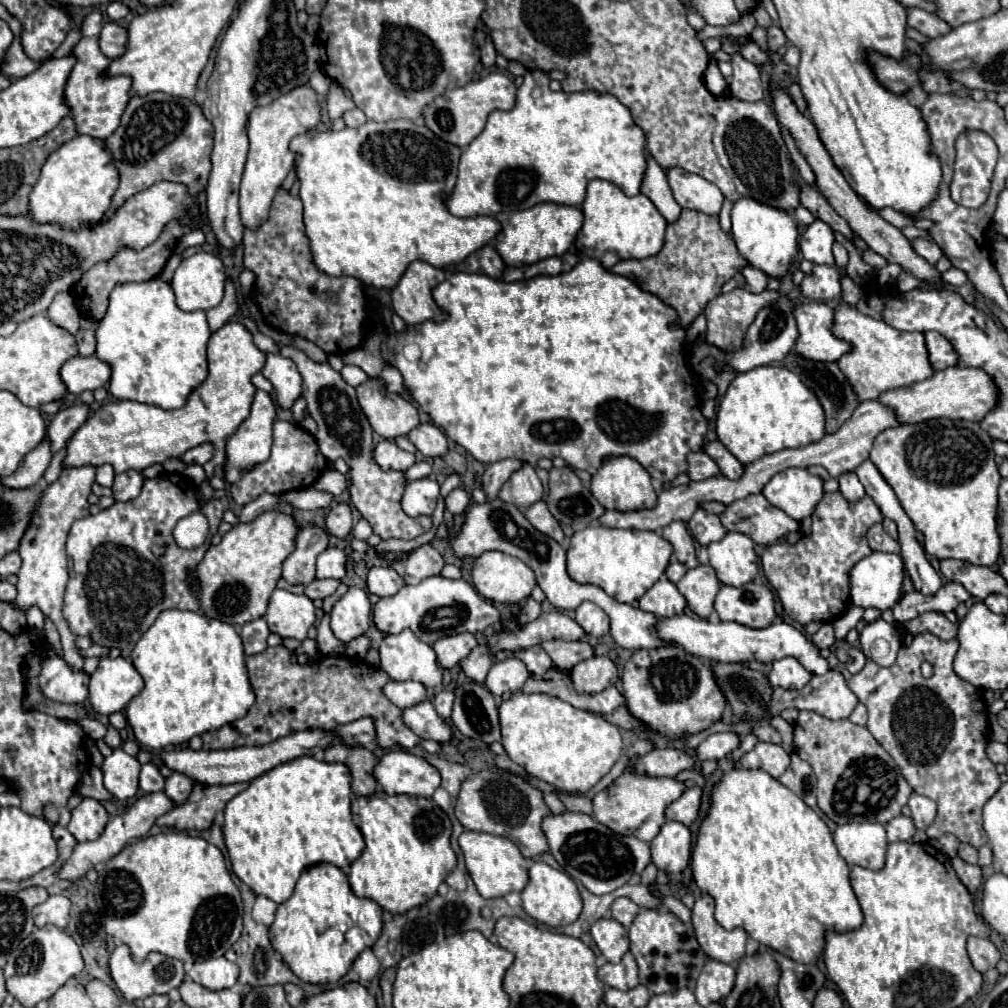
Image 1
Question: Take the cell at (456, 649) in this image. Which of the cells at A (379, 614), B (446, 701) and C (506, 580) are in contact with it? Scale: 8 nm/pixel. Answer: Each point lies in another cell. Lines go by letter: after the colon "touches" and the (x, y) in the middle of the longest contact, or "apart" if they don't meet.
A: touches (456, 634)
B: apart
C: apart

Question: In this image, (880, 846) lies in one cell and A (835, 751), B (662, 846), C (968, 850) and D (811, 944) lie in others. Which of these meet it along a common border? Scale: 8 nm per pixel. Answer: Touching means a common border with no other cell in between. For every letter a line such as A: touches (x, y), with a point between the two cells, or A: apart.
A: touches (862, 821)
B: apart
C: apart
D: touches (838, 851)

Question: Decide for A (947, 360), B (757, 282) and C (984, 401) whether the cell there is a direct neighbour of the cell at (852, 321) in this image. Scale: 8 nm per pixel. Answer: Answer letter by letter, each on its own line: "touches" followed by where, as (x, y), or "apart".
A: touches (927, 353)
B: apart
C: touches (904, 386)

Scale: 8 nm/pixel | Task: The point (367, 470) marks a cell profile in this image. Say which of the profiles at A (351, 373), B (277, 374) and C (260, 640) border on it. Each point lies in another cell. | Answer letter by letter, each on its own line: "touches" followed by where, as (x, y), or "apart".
A: touches (346, 381)
B: touches (296, 368)
C: apart

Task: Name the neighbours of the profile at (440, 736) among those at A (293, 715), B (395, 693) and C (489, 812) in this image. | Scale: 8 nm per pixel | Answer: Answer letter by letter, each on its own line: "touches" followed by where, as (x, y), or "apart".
A: touches (408, 726)
B: touches (416, 703)
C: apart

